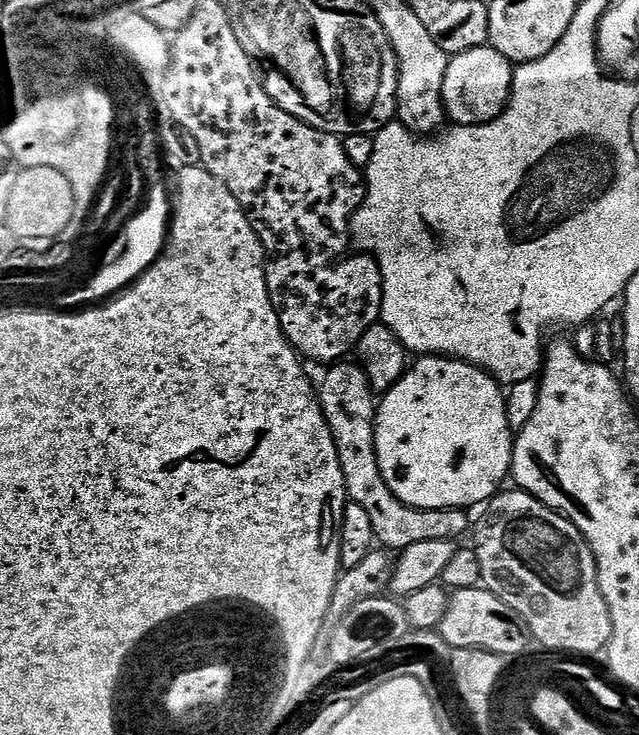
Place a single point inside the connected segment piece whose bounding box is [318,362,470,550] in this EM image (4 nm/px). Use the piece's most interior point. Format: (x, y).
(347, 401)

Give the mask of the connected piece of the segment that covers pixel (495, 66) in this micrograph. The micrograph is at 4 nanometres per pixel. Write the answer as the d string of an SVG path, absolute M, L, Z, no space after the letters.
M491 46L466 50L451 57L444 75L442 94L447 119L456 126L485 124L504 113L512 93L514 65Z

